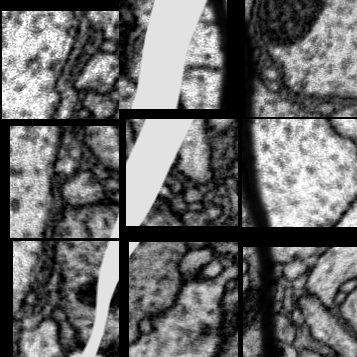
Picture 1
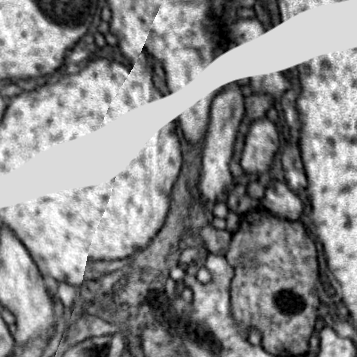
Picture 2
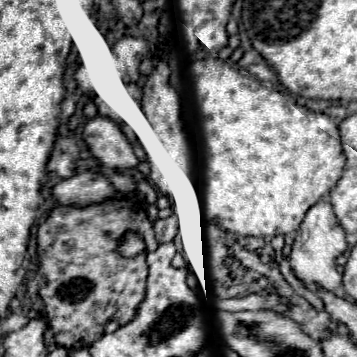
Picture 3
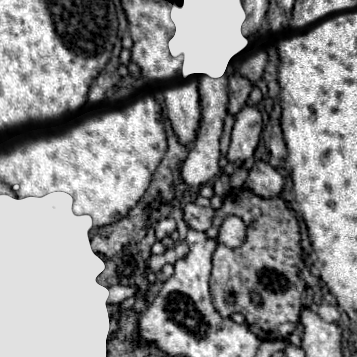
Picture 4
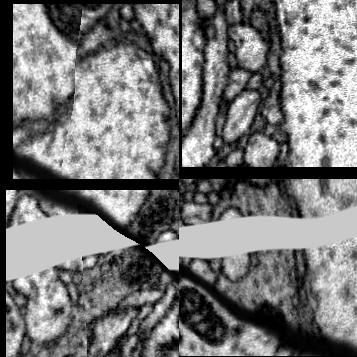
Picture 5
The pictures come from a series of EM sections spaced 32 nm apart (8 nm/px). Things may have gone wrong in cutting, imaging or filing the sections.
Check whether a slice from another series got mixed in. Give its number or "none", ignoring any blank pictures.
none

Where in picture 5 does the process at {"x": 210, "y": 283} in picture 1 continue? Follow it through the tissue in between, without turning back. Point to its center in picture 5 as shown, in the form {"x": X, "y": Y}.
{"x": 194, "y": 324}

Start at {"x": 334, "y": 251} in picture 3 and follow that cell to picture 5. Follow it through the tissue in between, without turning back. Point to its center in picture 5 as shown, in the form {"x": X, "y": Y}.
{"x": 49, "y": 312}

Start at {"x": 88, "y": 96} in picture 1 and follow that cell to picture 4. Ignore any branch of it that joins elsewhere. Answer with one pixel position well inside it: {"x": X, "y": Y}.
{"x": 240, "y": 88}

